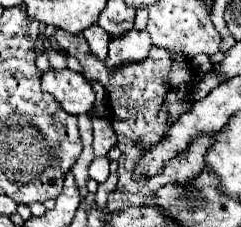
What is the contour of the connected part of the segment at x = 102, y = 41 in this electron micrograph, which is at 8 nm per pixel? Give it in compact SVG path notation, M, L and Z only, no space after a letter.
M95 23L95 25L87 27L87 29L83 31L83 35L89 39L87 43L89 43L89 47L91 47L93 55L97 55L99 59L105 59L105 57L107 57L107 43L109 43L109 33L107 33L103 27L99 27L99 25Z

